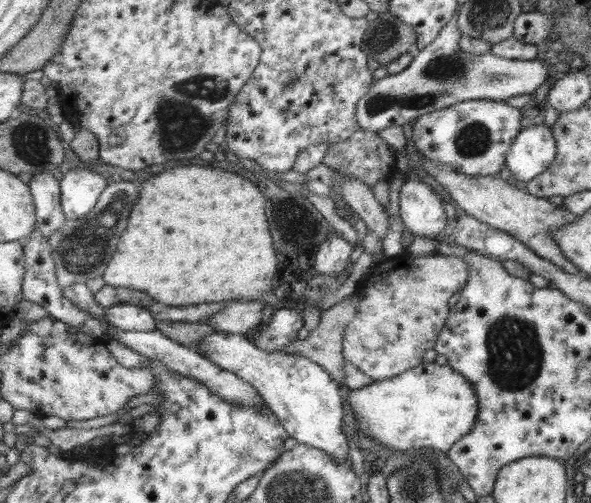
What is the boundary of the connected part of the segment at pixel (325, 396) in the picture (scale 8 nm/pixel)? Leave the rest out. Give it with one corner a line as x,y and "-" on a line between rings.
217,332
202,338
201,347
207,353
205,358
220,365
223,369
237,373
241,378
249,381
264,398
264,402
280,419
288,436
295,438
299,443
303,443
315,448
324,450
327,454
333,455
338,461
349,459
349,442
347,436
343,434
343,418
345,418
345,408
343,408
343,396
341,396
340,384
320,365
305,356
297,354
285,354
283,352
263,353
261,349
253,344
243,335

